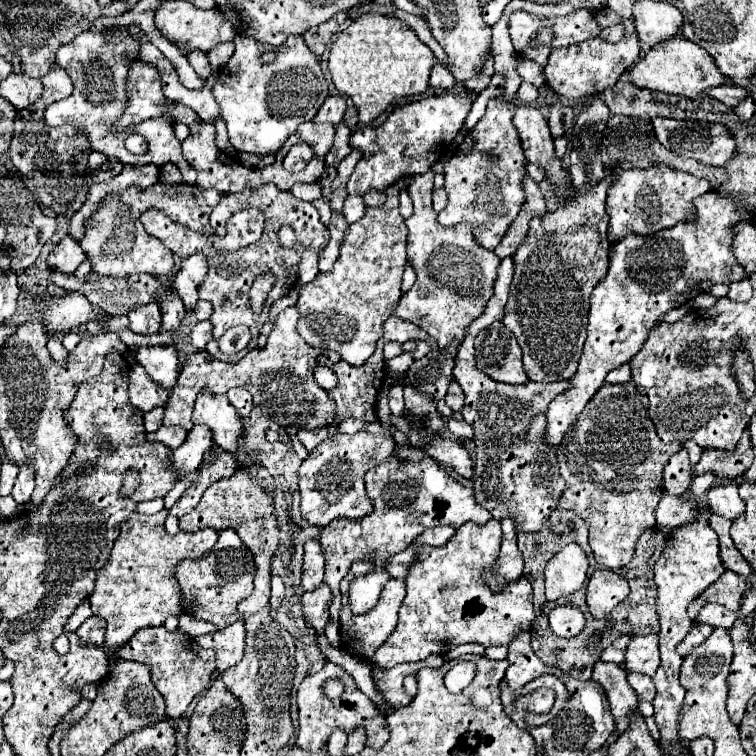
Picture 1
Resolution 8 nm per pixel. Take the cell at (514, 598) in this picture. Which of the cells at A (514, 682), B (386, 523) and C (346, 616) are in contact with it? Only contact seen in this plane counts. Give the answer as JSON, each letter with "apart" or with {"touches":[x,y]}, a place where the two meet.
{"A":{"touches":[517,634]},"B":{"touches":[475,522]},"C":{"touches":[397,621]}}

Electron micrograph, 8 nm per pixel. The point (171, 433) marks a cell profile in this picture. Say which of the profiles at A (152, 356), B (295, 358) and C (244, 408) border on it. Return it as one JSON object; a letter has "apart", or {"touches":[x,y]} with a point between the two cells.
{"A":"apart","B":{"touches":[176,426]},"C":"apart"}

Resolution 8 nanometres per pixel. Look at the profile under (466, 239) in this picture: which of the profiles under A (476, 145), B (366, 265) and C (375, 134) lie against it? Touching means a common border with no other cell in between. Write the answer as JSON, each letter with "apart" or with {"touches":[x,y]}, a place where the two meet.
{"A":{"touches":[469,227]},"B":{"touches":[407,239]},"C":{"touches":[422,173]}}

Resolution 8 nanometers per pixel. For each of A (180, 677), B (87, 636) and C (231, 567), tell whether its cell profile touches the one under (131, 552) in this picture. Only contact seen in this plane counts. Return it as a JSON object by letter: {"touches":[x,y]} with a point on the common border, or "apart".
{"A":{"touches":[133,635]},"B":{"touches":[105,628]},"C":{"touches":[191,559]}}

